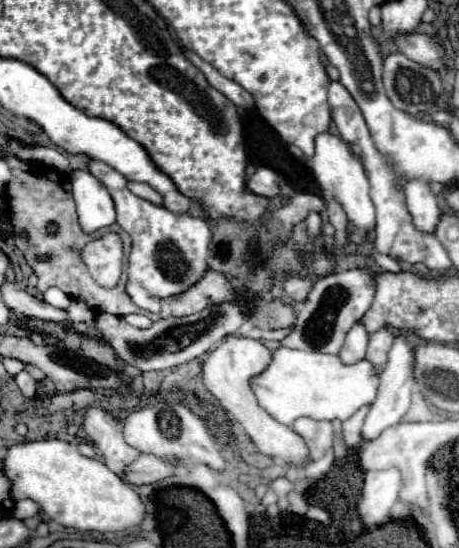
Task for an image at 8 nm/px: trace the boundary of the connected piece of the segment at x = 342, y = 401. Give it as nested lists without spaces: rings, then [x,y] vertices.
[[[280,346],[272,354],[272,364],[252,382],[254,394],[260,402],[260,406],[278,422],[292,426],[296,418],[308,416],[314,420],[348,420],[354,412],[358,412],[362,406],[372,404],[378,394],[378,384],[380,376],[376,372],[376,366],[370,360],[358,360],[354,364],[344,364],[340,356],[336,354],[324,354],[324,352],[302,352],[302,350],[292,350]]]

